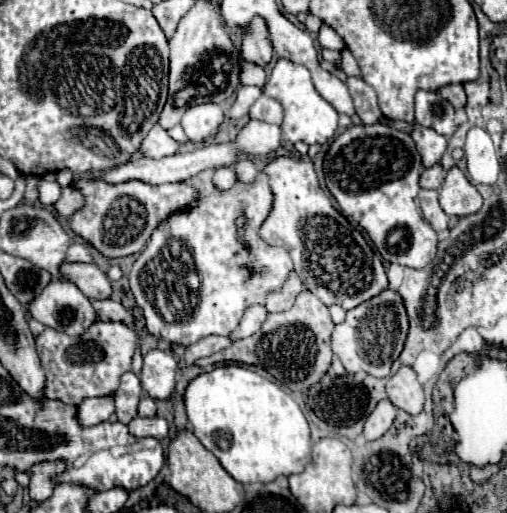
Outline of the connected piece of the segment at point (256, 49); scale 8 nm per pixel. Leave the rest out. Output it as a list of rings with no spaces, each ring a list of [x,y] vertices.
[[[255,17],[243,31],[243,41],[241,41],[241,55],[243,59],[257,63],[257,65],[267,65],[273,57],[273,47],[271,41],[267,39],[267,23],[263,19]]]

